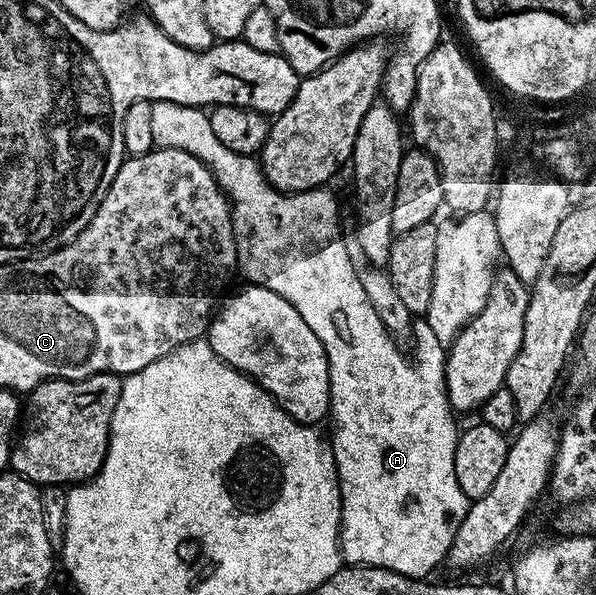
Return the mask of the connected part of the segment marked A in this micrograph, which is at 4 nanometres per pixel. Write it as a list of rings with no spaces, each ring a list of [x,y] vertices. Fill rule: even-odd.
[[[158,100],[152,105],[153,109],[148,109],[147,115],[151,118],[152,133],[154,134],[154,145],[162,148],[178,148],[187,154],[203,161],[217,180],[217,185],[222,192],[229,197],[229,203],[233,210],[233,219],[236,227],[249,228],[249,237],[238,239],[237,254],[240,263],[245,268],[246,281],[249,284],[258,284],[267,290],[275,290],[315,330],[315,338],[323,346],[327,354],[329,363],[329,407],[331,409],[331,421],[333,420],[333,436],[331,435],[331,447],[333,449],[333,464],[337,468],[337,485],[341,488],[341,558],[346,565],[351,564],[370,564],[376,568],[386,568],[395,570],[404,576],[416,576],[418,578],[432,577],[432,572],[440,564],[446,563],[449,555],[449,547],[467,514],[471,501],[459,490],[459,482],[455,482],[455,446],[459,435],[459,427],[453,419],[455,413],[449,406],[449,391],[445,389],[445,357],[447,355],[446,345],[435,338],[431,326],[423,318],[418,319],[413,325],[413,343],[417,361],[409,364],[409,360],[404,351],[397,347],[397,343],[387,334],[383,322],[379,322],[379,314],[375,314],[375,306],[367,298],[367,294],[361,285],[358,265],[353,265],[353,260],[349,257],[349,252],[345,249],[345,244],[337,240],[337,200],[328,192],[329,188],[322,186],[309,189],[306,192],[281,192],[269,184],[267,178],[261,171],[260,163],[253,156],[235,154],[235,150],[227,150],[219,138],[215,138],[215,130],[211,130],[211,122],[208,115],[201,108],[193,108],[190,104],[176,104],[170,100]]]

